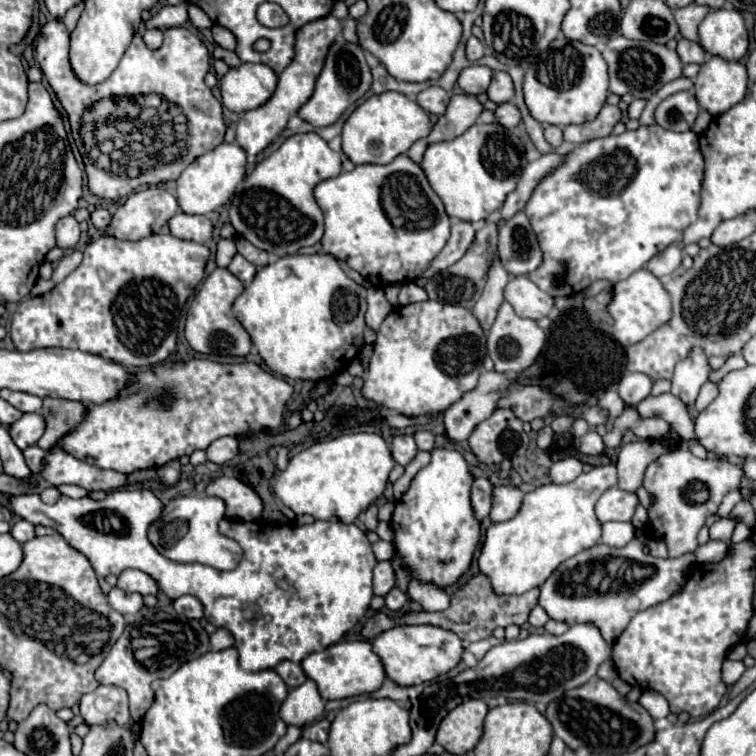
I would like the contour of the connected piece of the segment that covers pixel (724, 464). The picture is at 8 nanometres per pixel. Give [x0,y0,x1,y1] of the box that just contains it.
[644,449,744,557]

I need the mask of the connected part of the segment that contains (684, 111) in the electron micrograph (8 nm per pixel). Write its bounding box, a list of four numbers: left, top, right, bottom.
[656,91,698,131]

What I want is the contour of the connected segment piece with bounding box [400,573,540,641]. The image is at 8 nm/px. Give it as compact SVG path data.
M480 573L480 575L472 577L458 593L452 595L450 607L446 611L440 611L440 613L420 611L420 613L406 615L400 621L402 623L428 623L428 625L436 625L436 627L454 631L462 641L480 641L480 639L490 637L496 627L508 627L512 623L516 623L516 625L526 623L530 611L538 603L538 595L540 595L538 587L534 587L522 595L498 595L498 593L494 593L490 579Z

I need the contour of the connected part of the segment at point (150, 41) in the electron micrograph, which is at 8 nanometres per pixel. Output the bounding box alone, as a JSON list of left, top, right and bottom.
[142,29,162,49]

